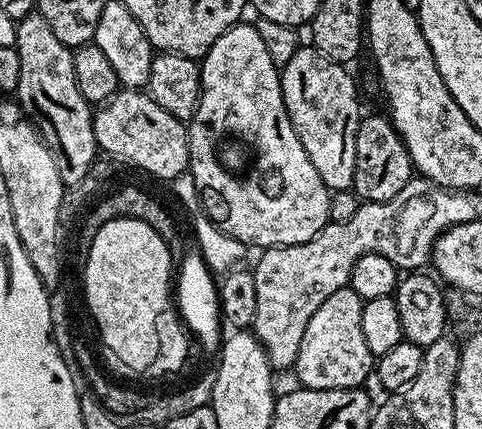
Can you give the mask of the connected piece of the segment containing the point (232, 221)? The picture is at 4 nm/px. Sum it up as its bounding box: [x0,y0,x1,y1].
[187,21,331,249]

